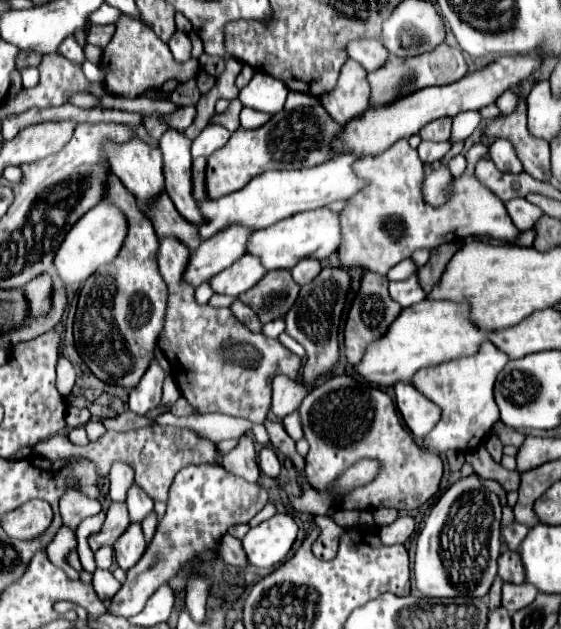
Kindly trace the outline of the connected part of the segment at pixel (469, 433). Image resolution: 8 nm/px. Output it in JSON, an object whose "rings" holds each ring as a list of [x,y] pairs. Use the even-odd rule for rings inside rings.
{"rings":[[[484,341],[480,353],[464,359],[454,359],[448,363],[440,363],[434,367],[420,369],[412,383],[420,393],[424,393],[430,401],[434,401],[442,409],[442,417],[438,425],[422,439],[424,449],[444,455],[446,451],[470,451],[478,449],[494,423],[498,421],[498,405],[494,401],[494,383],[508,363],[508,355],[500,351],[492,341]]]}

